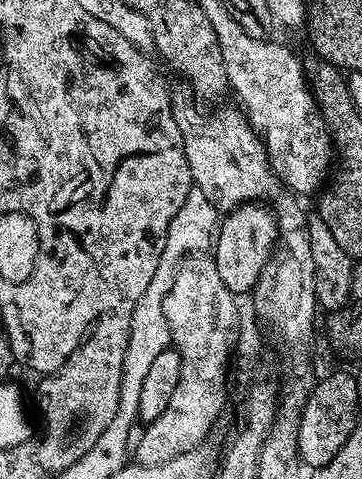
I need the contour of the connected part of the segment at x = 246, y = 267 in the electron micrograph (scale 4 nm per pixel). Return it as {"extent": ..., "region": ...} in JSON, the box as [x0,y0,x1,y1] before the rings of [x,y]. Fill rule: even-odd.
{"extent":[214,202,278,294],"region":[[[256,202],[233,208],[219,221],[218,231],[214,237],[214,253],[216,252],[214,275],[222,278],[226,290],[230,290],[233,294],[251,293],[266,262],[272,256],[277,235],[278,225],[275,215],[271,211],[267,212],[264,206]]]}

